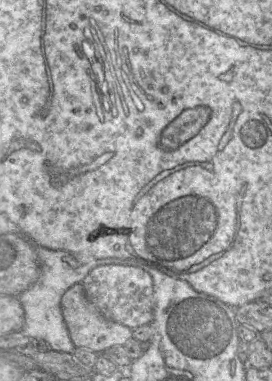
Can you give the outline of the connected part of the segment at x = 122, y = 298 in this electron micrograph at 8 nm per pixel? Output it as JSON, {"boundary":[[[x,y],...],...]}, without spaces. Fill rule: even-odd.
{"boundary":[[[99,265],[82,281],[89,301],[108,319],[134,329],[151,324],[154,316],[154,287],[150,274],[144,269],[128,265]]]}

